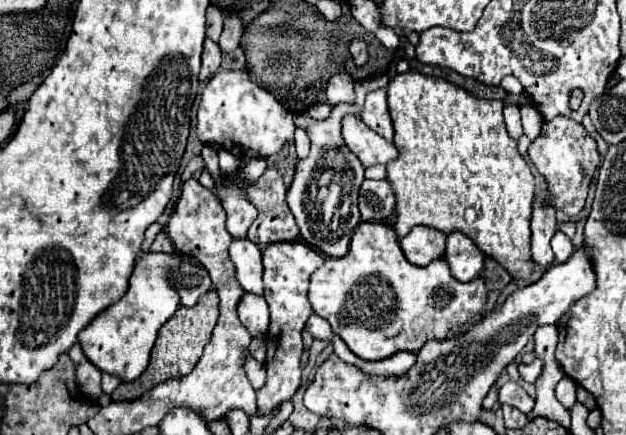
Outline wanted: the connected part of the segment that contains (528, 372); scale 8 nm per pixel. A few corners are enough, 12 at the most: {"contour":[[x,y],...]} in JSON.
{"contour":[[541,361],[519,363],[519,375],[533,383],[541,373]]}

